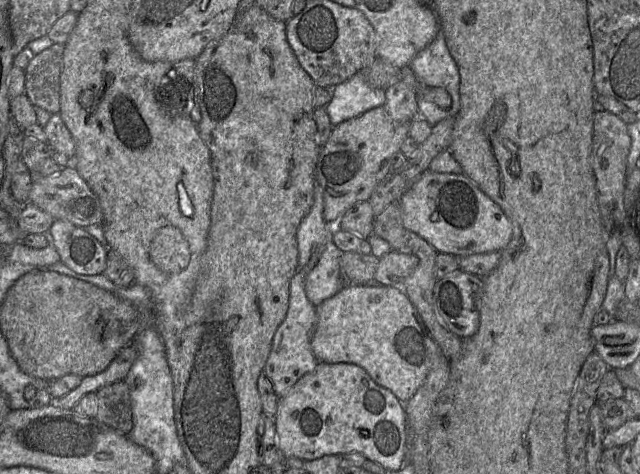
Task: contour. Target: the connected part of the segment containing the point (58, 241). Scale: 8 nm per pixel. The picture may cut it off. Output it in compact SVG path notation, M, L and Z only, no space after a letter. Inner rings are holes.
M55 220L48 230L60 262L82 275L103 274L108 248L85 229L64 220Z

